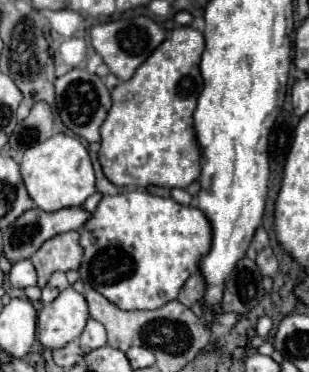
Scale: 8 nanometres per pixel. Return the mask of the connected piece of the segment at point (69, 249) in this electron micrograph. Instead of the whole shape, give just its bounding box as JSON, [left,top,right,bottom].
[31,232,81,288]

